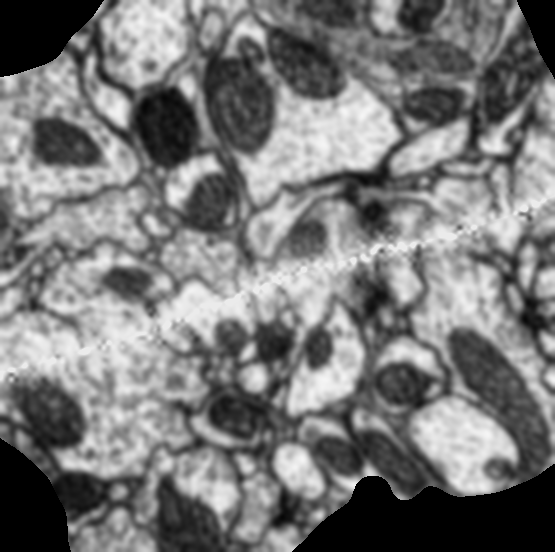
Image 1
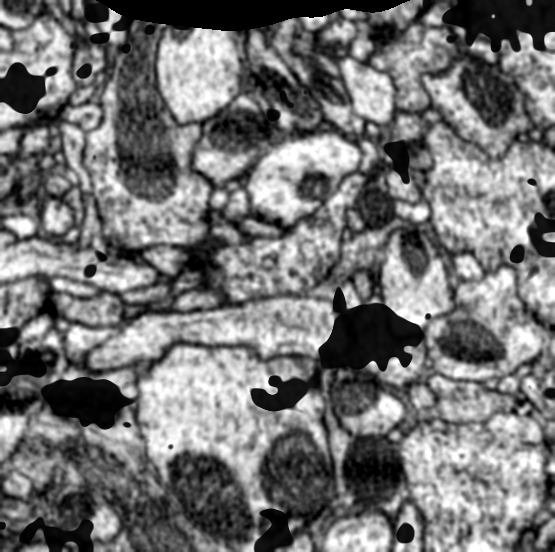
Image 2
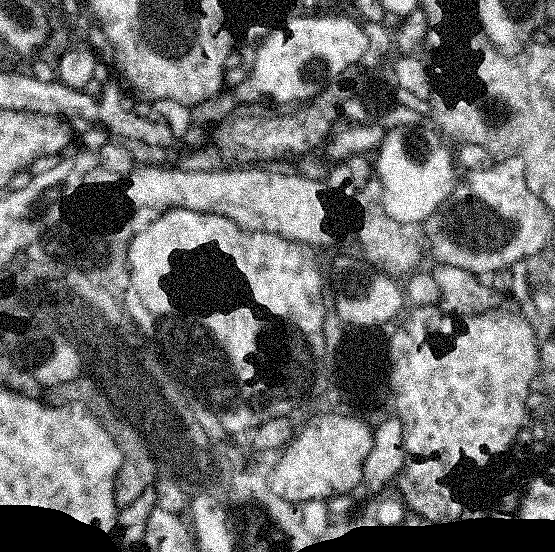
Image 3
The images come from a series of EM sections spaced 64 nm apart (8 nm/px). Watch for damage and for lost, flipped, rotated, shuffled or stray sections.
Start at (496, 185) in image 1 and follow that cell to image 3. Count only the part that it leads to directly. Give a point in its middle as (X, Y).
(47, 164)

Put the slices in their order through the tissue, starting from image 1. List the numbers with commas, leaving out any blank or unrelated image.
1, 2, 3

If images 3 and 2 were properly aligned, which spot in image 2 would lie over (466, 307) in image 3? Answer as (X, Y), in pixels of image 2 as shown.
(470, 413)

